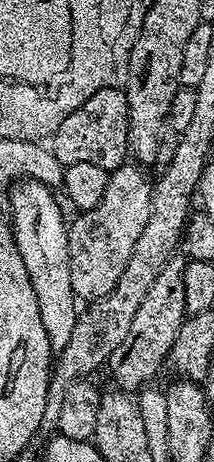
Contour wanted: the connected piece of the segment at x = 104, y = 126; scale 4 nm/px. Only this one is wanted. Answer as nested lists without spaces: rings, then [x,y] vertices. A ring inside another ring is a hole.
[[[105,86],[91,94],[56,128],[52,149],[63,168],[72,164],[96,164],[108,171],[120,168],[128,158],[128,100],[125,89]]]

